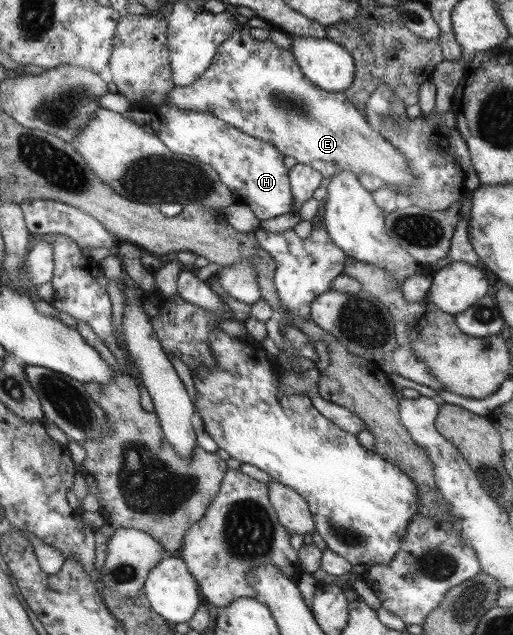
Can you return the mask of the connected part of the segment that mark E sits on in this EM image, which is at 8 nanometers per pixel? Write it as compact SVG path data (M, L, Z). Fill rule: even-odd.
M244 27L236 30L231 38L220 45L211 68L199 80L186 88L175 86L170 99L164 104L172 104L183 110L212 113L236 129L272 144L284 157L294 157L298 164L313 167L324 179L331 179L339 171L351 171L359 177L362 173L379 177L400 193L415 187L413 171L404 153L388 142L385 134L378 133L368 124L361 110L348 101L344 92L328 92L311 82L300 70L295 58L292 51L276 46L271 40L252 39L248 27Z

